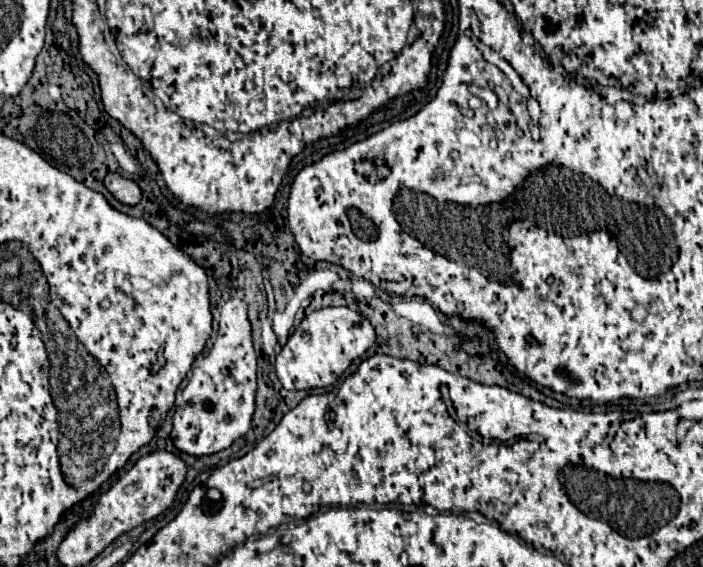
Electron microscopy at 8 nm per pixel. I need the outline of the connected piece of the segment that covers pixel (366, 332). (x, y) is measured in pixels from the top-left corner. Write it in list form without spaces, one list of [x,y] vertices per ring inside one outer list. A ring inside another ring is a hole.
[[[327,306],[321,310],[311,312],[303,318],[303,322],[295,328],[295,332],[289,336],[287,344],[277,354],[277,376],[285,390],[311,390],[311,388],[327,388],[337,382],[337,378],[351,366],[351,362],[359,356],[363,356],[371,346],[375,344],[375,330],[371,322],[361,316],[359,312],[351,310],[349,306]]]

